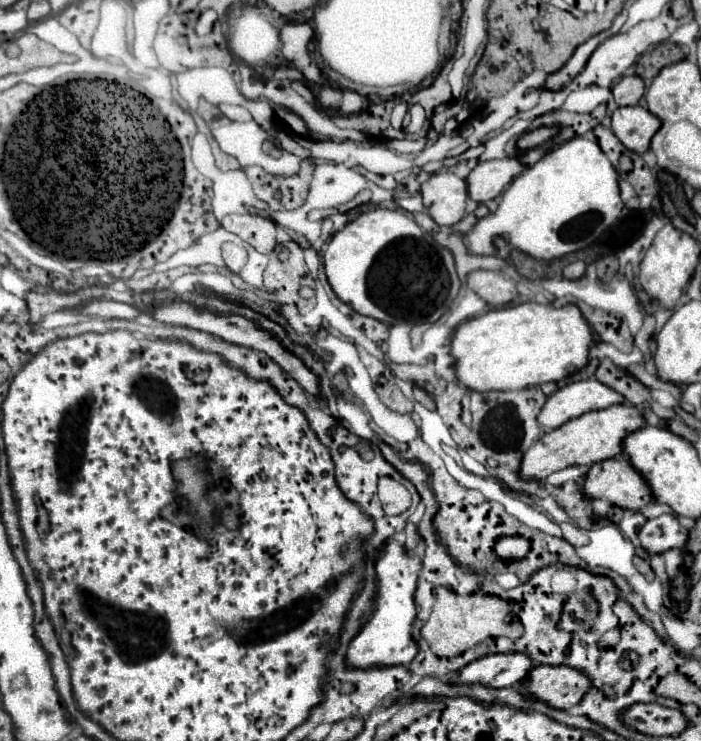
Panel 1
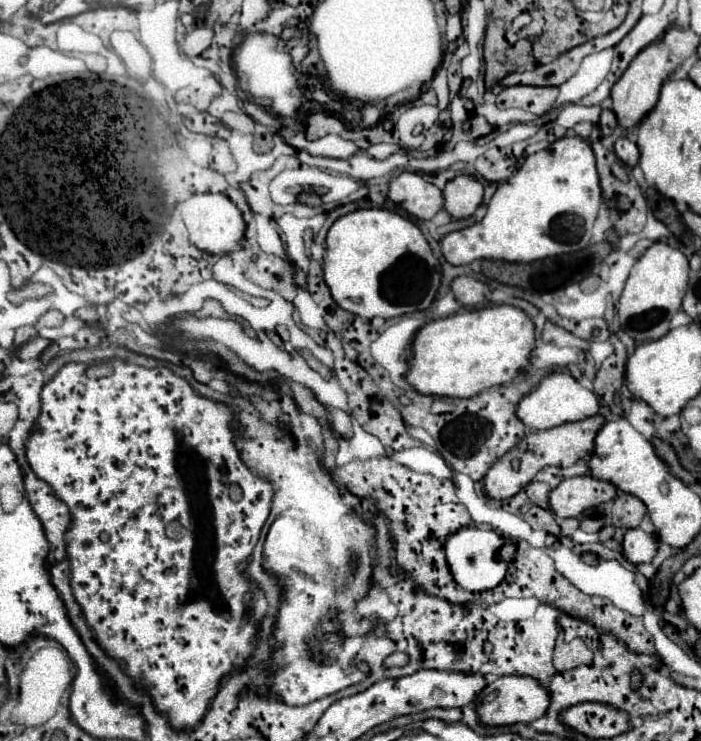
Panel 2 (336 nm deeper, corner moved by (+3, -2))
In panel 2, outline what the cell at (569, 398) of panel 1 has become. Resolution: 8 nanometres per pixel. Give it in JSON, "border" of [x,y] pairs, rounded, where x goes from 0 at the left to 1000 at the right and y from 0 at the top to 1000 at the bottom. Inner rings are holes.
{"border":[[[789,501],[775,514],[752,530],[740,547],[738,547],[738,563],[755,576],[755,579],[786,579],[800,571],[812,568],[829,568],[837,563],[846,563],[854,555],[854,541],[846,528],[829,522],[812,503],[806,501]]]}

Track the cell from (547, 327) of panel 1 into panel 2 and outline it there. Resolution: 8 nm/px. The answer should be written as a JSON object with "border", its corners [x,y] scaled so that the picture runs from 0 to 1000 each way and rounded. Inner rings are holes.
{"border":[[[703,412],[678,420],[649,422],[632,430],[621,430],[601,441],[589,455],[589,484],[578,503],[581,517],[601,533],[618,536],[655,536],[666,538],[686,530],[695,522],[729,517],[735,506],[755,495],[755,479],[763,468],[763,441],[752,422],[729,412]]]}

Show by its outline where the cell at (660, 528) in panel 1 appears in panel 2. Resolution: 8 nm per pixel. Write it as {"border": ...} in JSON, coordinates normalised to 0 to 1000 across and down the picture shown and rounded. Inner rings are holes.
{"border":[[[897,714],[889,725],[889,749],[894,752],[897,760],[912,762],[912,760],[929,760],[929,754],[937,746],[937,725],[923,722],[914,714]]]}

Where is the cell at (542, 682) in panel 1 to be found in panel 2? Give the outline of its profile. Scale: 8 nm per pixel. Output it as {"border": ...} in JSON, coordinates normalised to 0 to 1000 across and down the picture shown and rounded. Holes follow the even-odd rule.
{"border":[[[718,911],[698,922],[678,943],[678,960],[686,978],[732,978],[757,976],[777,965],[783,954],[783,935],[760,916],[746,911]]]}

